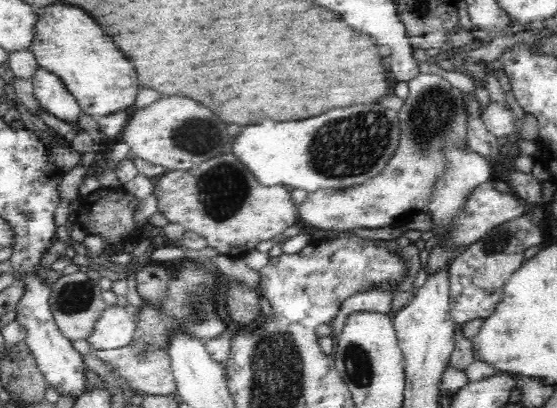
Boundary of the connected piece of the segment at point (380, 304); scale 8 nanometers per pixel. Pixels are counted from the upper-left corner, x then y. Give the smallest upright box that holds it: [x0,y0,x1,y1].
[330,279,397,337]

